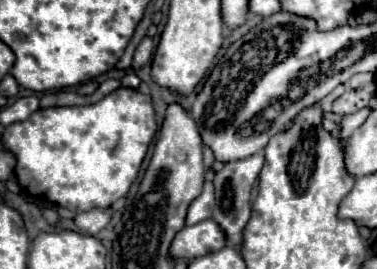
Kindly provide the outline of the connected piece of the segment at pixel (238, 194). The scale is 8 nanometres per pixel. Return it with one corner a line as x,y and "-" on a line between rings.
253,154
249,158
237,160
237,162
227,162
225,168
215,174
213,184
215,184
217,204
213,208
211,218
219,224
219,228
225,232
227,240
233,246
241,246
243,228
245,228
245,224
249,220
249,214
251,214
251,188
253,188
253,182
257,180
261,168
263,168
263,154

